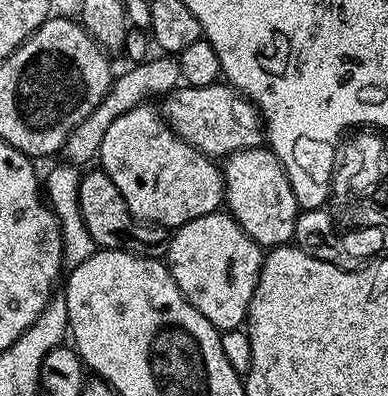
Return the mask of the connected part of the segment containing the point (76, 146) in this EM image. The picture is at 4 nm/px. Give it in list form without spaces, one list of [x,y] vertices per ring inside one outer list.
[[[157,54],[157,57],[155,56],[129,66],[122,76],[120,73],[114,79],[103,102],[99,102],[99,106],[95,106],[92,114],[83,122],[79,122],[79,126],[75,126],[75,130],[67,138],[63,149],[64,159],[68,163],[85,166],[88,160],[96,161],[103,146],[103,138],[106,136],[108,128],[111,127],[111,122],[115,122],[115,118],[127,114],[127,110],[138,108],[142,102],[152,101],[152,96],[164,97],[182,83],[181,67],[177,56],[173,54]]]

